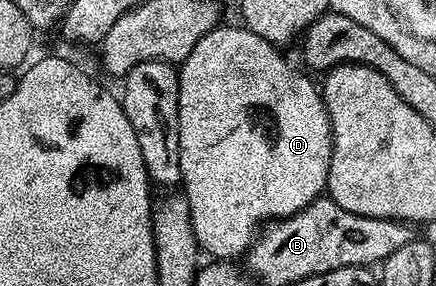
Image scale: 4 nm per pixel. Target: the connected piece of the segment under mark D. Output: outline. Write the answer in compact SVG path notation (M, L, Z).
M218 25L211 33L203 36L195 45L195 49L191 49L189 56L179 65L179 165L183 194L191 209L191 225L197 238L198 248L204 254L206 251L209 257L217 261L233 261L244 256L262 226L261 219L265 219L264 221L286 219L288 215L299 213L316 199L322 198L329 182L333 148L331 121L325 108L325 98L321 96L318 84L316 82L313 84L303 72L296 71L277 52L280 50L274 44L263 41L263 37L259 37L248 27L225 26Z

